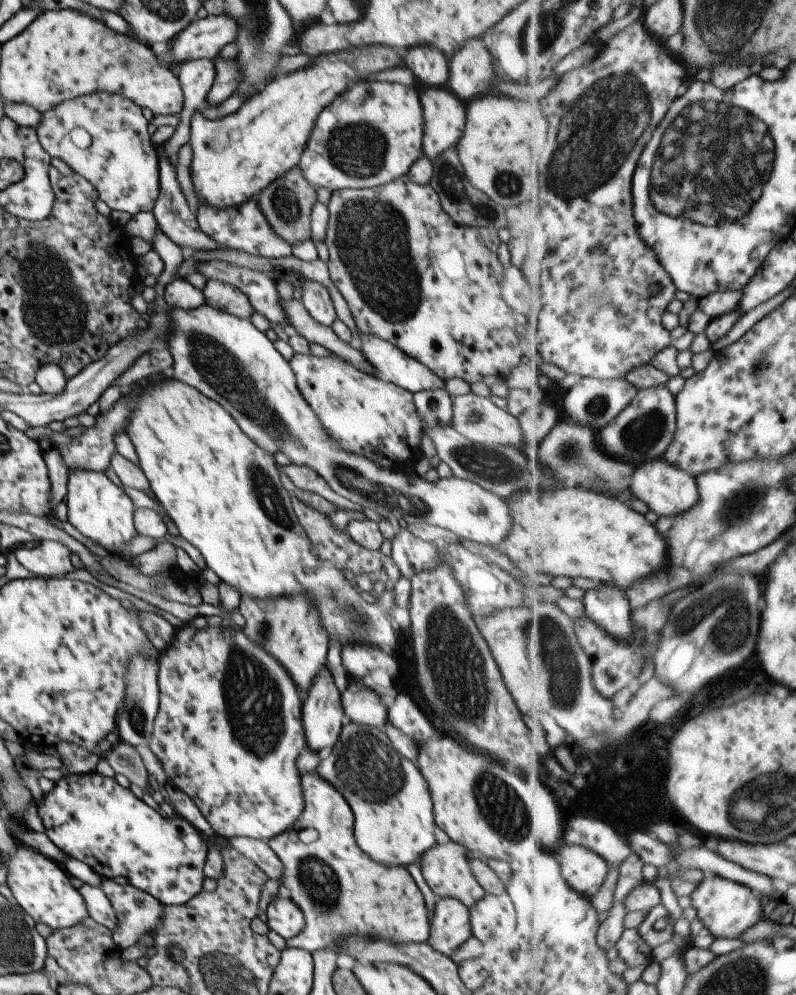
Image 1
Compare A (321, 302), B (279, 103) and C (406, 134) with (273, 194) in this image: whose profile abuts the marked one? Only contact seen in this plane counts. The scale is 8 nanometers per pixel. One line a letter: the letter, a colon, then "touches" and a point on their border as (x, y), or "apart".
A: apart
B: touches (274, 178)
C: touches (304, 177)

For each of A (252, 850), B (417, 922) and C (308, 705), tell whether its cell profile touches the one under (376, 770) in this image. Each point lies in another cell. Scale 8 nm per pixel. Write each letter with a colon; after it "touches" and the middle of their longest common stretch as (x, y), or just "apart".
A: apart
B: touches (352, 823)
C: touches (339, 732)

